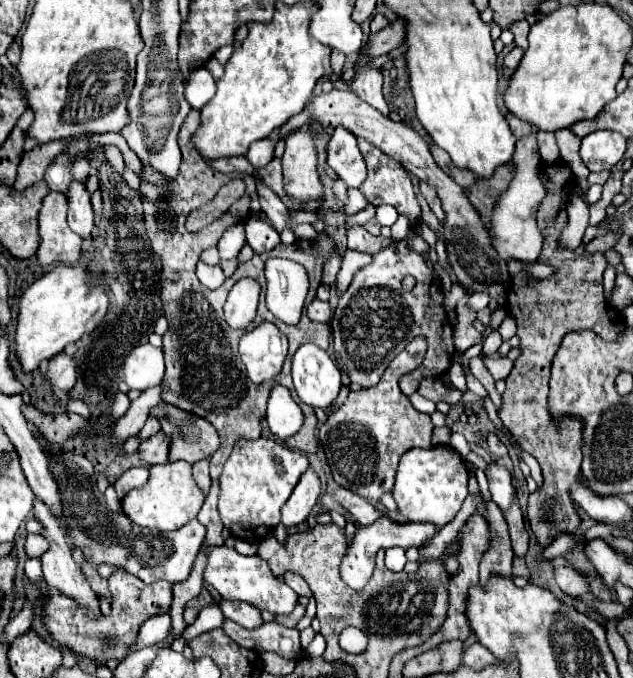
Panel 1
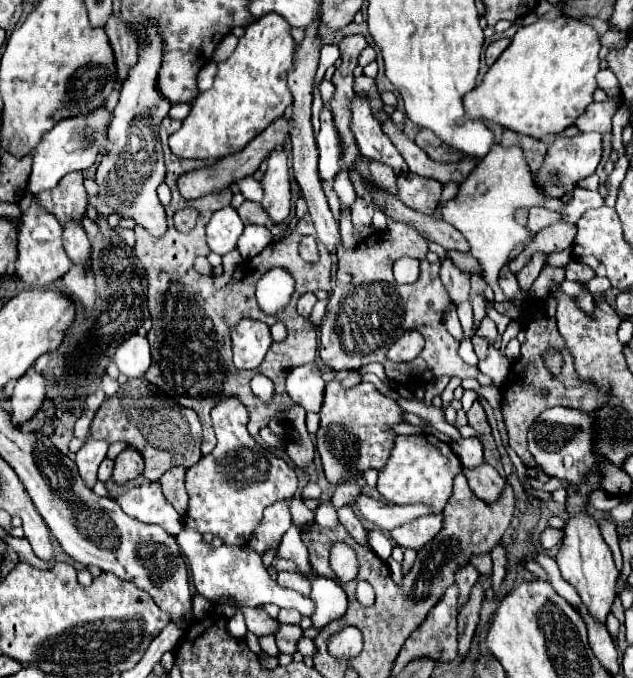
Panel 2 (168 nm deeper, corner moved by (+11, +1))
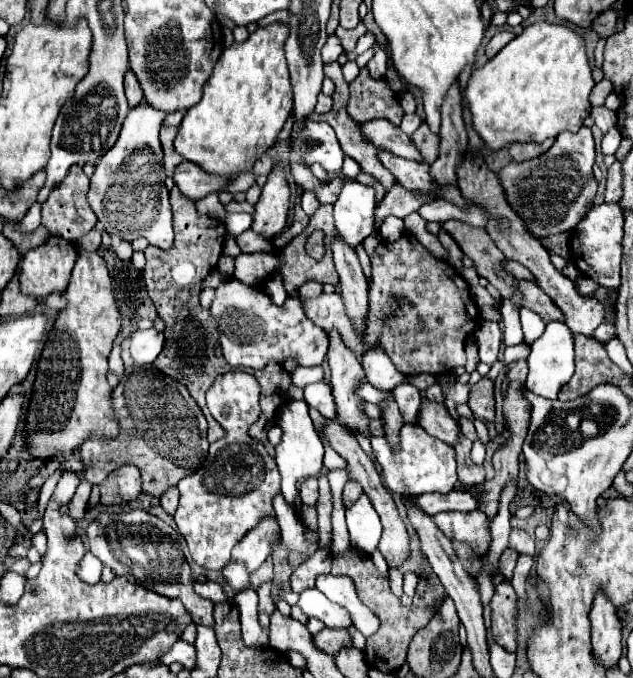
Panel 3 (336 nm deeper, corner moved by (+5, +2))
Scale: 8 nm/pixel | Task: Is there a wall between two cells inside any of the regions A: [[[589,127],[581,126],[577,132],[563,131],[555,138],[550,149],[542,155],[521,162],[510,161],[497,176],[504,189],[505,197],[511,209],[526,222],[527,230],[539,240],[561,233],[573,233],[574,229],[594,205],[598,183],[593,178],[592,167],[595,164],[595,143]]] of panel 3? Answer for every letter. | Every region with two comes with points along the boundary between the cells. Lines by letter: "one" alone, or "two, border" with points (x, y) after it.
A: one

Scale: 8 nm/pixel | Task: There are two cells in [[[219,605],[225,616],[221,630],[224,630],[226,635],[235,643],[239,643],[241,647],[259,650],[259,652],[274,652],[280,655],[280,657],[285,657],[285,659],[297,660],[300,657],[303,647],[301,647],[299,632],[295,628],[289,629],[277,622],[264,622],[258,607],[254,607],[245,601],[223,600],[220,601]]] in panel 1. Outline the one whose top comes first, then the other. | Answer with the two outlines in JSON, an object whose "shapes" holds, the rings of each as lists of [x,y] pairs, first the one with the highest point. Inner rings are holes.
{"shapes":[[[[220,601],[220,609],[225,619],[231,619],[248,630],[257,629],[265,622],[262,620],[261,611],[258,607],[250,605],[245,601]]],[[[225,619],[221,626],[226,635],[245,649],[270,651],[285,659],[300,657],[303,647],[299,632],[277,622],[265,622],[257,629],[248,630],[231,619]]]]}

